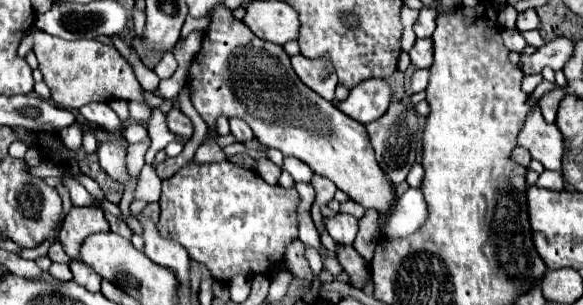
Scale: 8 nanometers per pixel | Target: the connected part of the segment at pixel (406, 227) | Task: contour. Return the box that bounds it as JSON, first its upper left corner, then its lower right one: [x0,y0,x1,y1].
[383,189,427,237]

